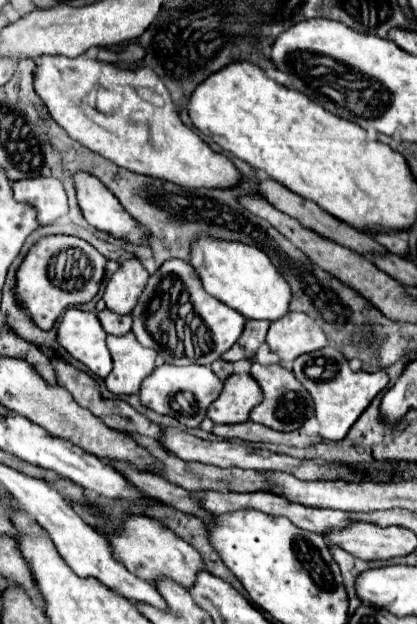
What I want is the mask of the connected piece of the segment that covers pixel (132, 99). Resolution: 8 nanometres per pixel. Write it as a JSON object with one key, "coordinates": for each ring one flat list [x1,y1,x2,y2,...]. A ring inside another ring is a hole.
{"coordinates":[[84,54,84,56,78,56,78,58,44,56,44,58,40,58,40,62,38,62,36,76,34,76,34,86,36,86,38,96,44,100,48,112,50,112,52,118,56,120,56,124,62,126,62,128,68,132,70,138,78,140,82,146,86,146,88,150,92,150,92,152,96,152,96,154,108,158,110,162,114,162,114,164,120,166,120,168,126,168,126,170,130,170,130,172,134,172,134,174,144,174,144,176,150,176,150,178,168,180,168,182,172,182,172,184,180,184,180,186,186,186,186,188,208,188,208,190,216,190,216,188,220,190,220,188,224,188,224,190,226,190,226,188,238,186,240,180,242,180,242,176,240,176,240,172,236,170,236,166,234,166,224,154,214,152,214,150,212,150,212,148,210,148,210,146,208,146,194,130,190,130,190,128,180,120,178,110,176,110,176,106,174,106,174,102,172,102,172,98,170,98,168,88,166,88,164,82,158,78,158,74,156,74,154,70,146,68,146,66,138,66,136,70,132,70,132,68,120,68,120,70,118,70,118,66,114,66,114,64,104,64,104,62,98,62,98,60,92,60,92,58,88,58,86,54]]}

